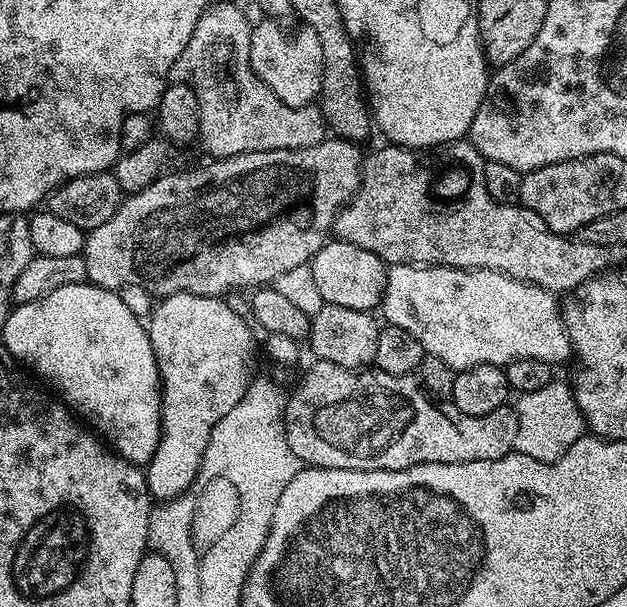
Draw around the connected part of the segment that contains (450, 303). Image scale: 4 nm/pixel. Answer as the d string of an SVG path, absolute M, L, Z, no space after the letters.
M394 264L389 268L387 274L387 286L379 305L379 312L385 315L383 318L385 324L394 324L399 326L399 330L407 330L407 334L411 334L411 338L415 338L415 342L419 342L419 346L423 346L423 350L428 355L447 362L447 366L451 366L457 372L463 372L467 368L483 366L484 364L504 366L510 364L512 360L522 360L523 358L535 358L554 366L560 366L565 359L570 359L573 356L573 348L569 345L569 335L561 317L561 304L558 297L545 288L528 284L526 280L516 280L506 272L496 272L490 268L447 268L424 264Z

